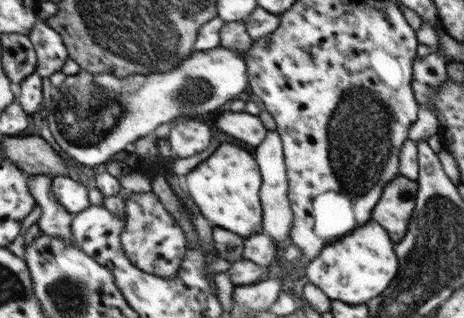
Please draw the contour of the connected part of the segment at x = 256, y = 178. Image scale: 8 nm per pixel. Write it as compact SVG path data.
M233 143L220 144L205 162L195 166L182 180L187 182L193 202L212 226L226 228L244 239L263 232L263 208L259 200L262 176L254 154Z

